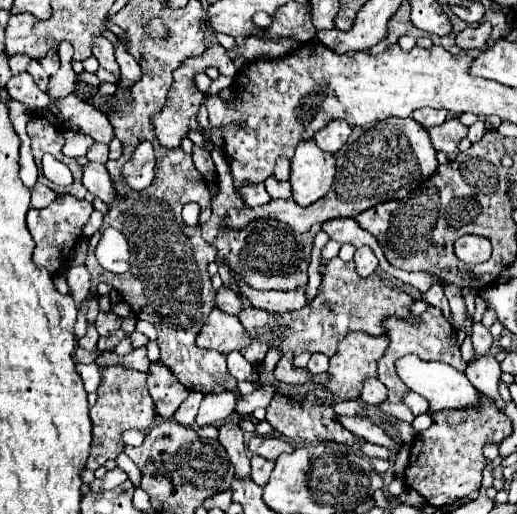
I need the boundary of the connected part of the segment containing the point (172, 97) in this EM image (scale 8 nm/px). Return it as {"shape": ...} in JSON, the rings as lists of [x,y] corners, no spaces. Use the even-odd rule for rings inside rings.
{"shape":[[[212,45],[208,47],[202,55],[198,57],[186,57],[180,67],[174,71],[174,83],[170,87],[168,93],[168,101],[166,101],[166,109],[162,109],[162,113],[158,113],[158,117],[154,117],[154,127],[156,127],[156,137],[164,147],[176,149],[180,147],[182,139],[190,133],[190,131],[200,131],[200,123],[198,123],[198,111],[200,105],[204,101],[204,93],[196,89],[194,85],[194,75],[196,73],[204,73],[210,65],[234,65],[232,59],[226,55],[226,49],[222,45]]]}

